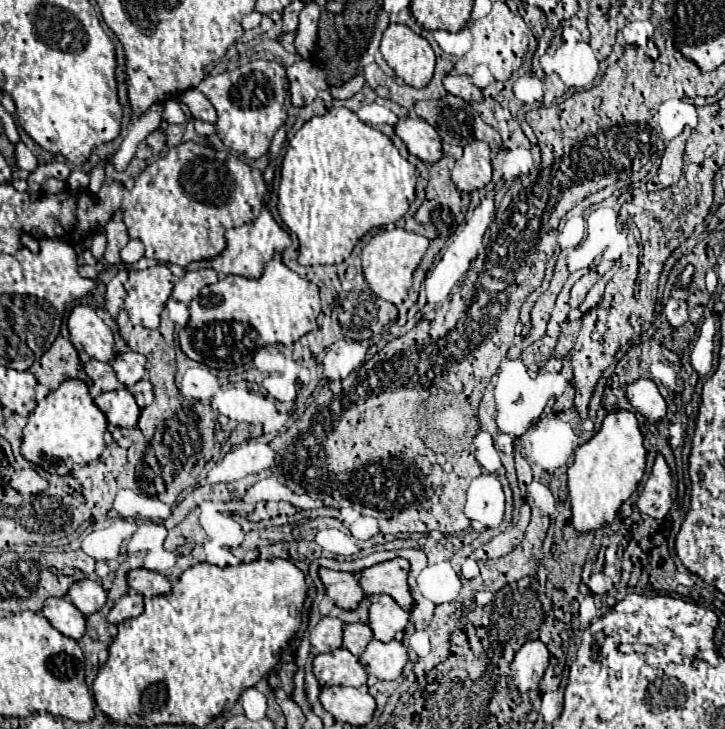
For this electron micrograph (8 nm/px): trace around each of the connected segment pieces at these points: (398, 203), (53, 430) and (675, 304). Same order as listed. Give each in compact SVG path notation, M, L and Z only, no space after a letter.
M333 107L325 115L311 117L289 141L281 163L277 209L283 223L299 237L301 265L335 265L345 261L355 243L373 227L401 219L416 199L415 167L403 159L387 135L365 125L353 111Z
M69 379L41 399L23 427L21 455L51 475L69 475L75 465L97 459L105 449L107 419L93 403L89 389L79 379Z
M667 299L665 303L665 315L667 315L667 321L673 325L673 327L679 327L687 321L687 301L681 301L681 299Z

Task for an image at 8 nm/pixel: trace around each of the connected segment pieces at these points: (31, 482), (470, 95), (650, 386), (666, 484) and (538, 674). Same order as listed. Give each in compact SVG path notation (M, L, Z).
M17 469L11 477L11 487L19 493L41 493L47 489L47 481L35 469Z
M449 73L449 75L445 75L443 85L445 85L445 89L447 89L451 95L461 97L461 99L465 99L465 101L469 101L469 103L483 99L481 89L475 87L473 81L471 81L471 77L467 77L467 75Z
M639 379L631 383L627 387L627 399L637 411L641 411L651 421L659 421L665 417L665 399L650 379Z
M657 455L653 473L647 479L647 483L637 499L637 507L641 509L641 513L645 513L653 519L663 519L669 513L669 507L673 503L671 489L673 489L673 479L671 479L669 467L667 467L665 459L661 455Z
M527 641L517 653L511 663L511 679L521 689L533 689L539 685L545 669L549 663L549 651L543 641Z

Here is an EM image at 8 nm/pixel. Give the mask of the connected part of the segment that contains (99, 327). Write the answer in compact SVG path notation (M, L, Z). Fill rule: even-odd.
M85 303L75 305L69 315L67 329L75 349L85 351L91 359L111 361L115 357L113 333L105 325L105 321L97 315L95 307Z

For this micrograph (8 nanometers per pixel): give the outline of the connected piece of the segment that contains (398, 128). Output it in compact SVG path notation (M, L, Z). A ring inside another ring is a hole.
M407 115L399 119L399 123L395 125L395 135L405 143L409 153L419 157L421 161L439 161L441 137L421 117Z

